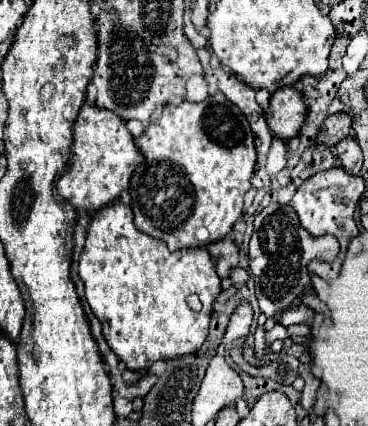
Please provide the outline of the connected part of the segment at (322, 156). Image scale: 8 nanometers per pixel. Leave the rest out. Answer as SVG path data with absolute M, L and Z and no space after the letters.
M320 144L310 146L310 148L302 154L298 166L292 170L292 178L298 176L298 178L306 180L306 178L310 178L312 174L316 174L316 172L320 172L320 170L332 168L334 162L336 162L336 158L334 158L334 154L332 154L332 150L330 150L328 146L320 146Z

